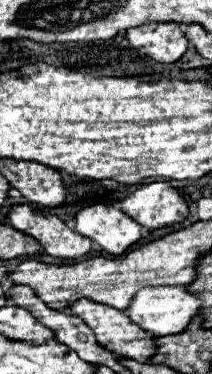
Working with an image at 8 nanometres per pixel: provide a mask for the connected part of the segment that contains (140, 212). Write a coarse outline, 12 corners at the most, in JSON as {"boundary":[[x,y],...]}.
{"boundary":[[169,182],[143,184],[119,204],[149,230],[189,216]]}

